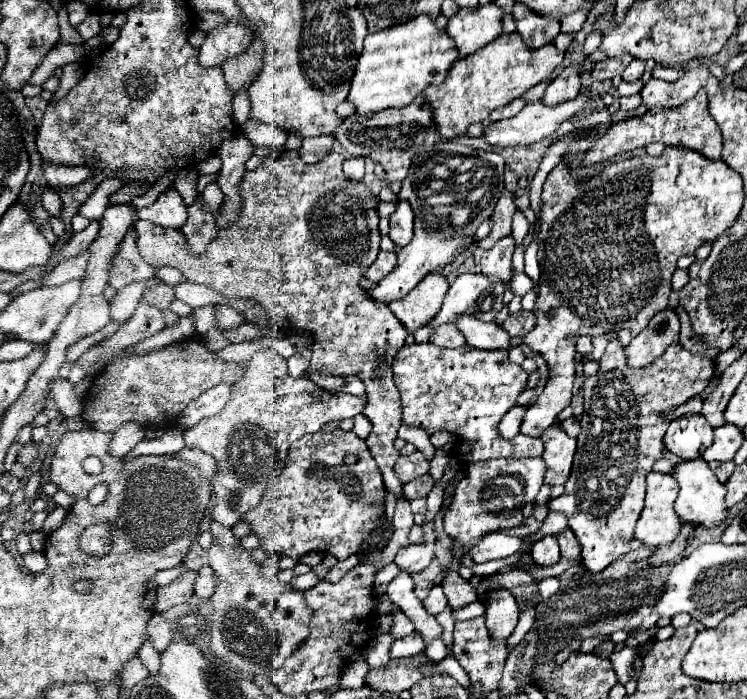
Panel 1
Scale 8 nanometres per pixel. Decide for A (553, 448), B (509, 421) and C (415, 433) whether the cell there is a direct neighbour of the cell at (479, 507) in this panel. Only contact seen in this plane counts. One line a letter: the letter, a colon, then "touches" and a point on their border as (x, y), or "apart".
A: touches (545, 469)
B: apart
C: apart

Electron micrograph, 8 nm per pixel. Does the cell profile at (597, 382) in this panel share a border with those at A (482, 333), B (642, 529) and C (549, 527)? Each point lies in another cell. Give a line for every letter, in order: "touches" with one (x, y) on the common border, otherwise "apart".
A: apart
B: touches (642, 511)
C: touches (564, 514)

